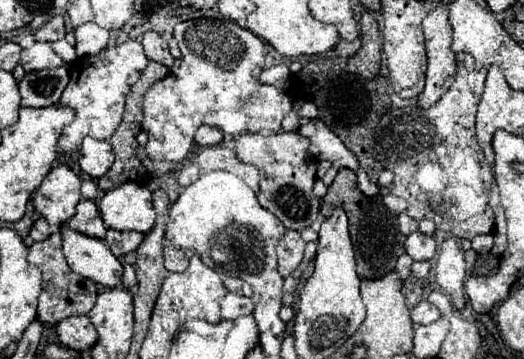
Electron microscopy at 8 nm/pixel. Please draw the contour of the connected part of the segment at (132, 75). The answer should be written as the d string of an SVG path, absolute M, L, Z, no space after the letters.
M128 40L120 46L106 48L96 56L76 58L70 64L70 82L62 92L58 106L68 106L76 112L76 118L70 126L62 130L58 138L58 150L66 156L78 152L84 136L94 136L96 140L110 140L116 128L122 122L124 114L124 100L130 86L140 78L142 70L146 68L148 58L142 50L142 44L136 40Z

